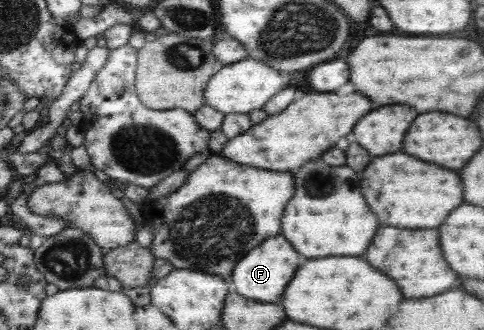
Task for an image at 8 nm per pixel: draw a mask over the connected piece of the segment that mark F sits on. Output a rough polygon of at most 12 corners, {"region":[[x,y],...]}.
{"region":[[280,234],[236,264],[233,290],[277,302],[299,264]]}

